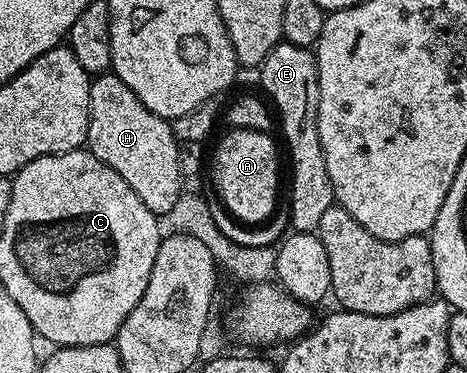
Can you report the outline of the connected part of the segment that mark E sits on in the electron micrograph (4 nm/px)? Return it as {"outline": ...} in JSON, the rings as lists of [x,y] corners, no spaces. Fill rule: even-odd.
{"outline":[[[283,40],[262,60],[260,72],[261,92],[276,110],[280,129],[282,125],[282,133],[286,136],[286,149],[290,152],[289,228],[296,233],[312,233],[317,230],[324,211],[335,204],[332,179],[328,179],[318,134],[318,59],[310,49]]]}

